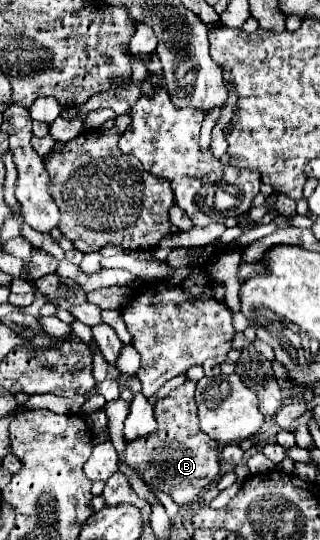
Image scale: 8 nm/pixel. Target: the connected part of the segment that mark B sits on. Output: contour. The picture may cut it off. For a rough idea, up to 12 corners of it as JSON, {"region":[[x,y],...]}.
{"region":[[195,382],[155,406],[157,430],[125,442],[147,488],[191,504],[221,478],[199,430]]}

